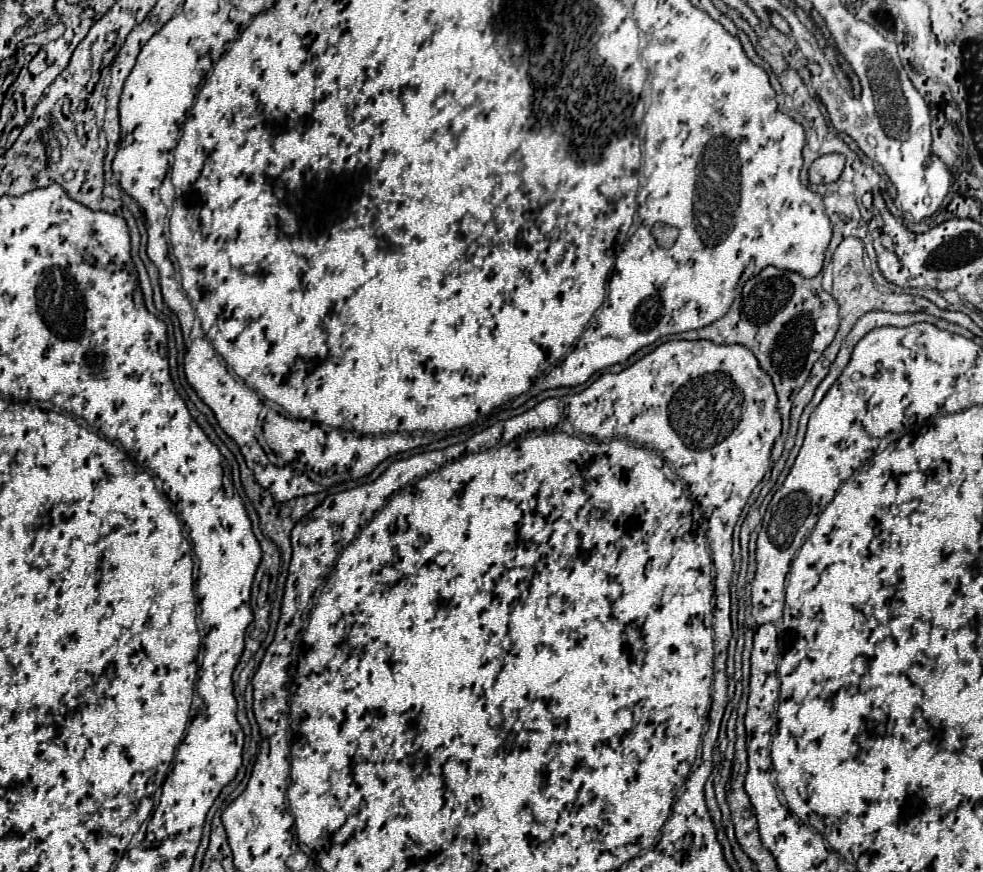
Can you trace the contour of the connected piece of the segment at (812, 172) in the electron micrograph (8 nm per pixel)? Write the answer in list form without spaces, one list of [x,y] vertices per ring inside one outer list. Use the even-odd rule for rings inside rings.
[[[825,154],[825,156],[819,156],[811,168],[809,168],[809,182],[813,184],[827,184],[827,182],[833,182],[839,178],[841,170],[843,170],[843,164],[845,164],[845,158],[841,154]]]

